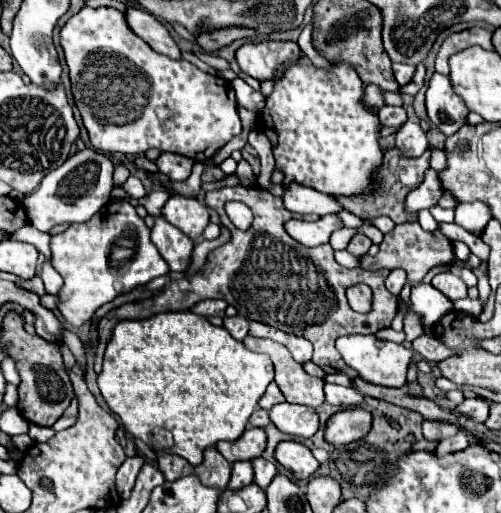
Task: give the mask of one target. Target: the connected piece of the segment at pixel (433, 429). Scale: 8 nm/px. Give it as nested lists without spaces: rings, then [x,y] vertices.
[[[424,421],[422,423],[422,433],[426,439],[444,439],[444,437],[450,437],[458,431],[456,425],[452,423],[446,423],[446,421]]]

